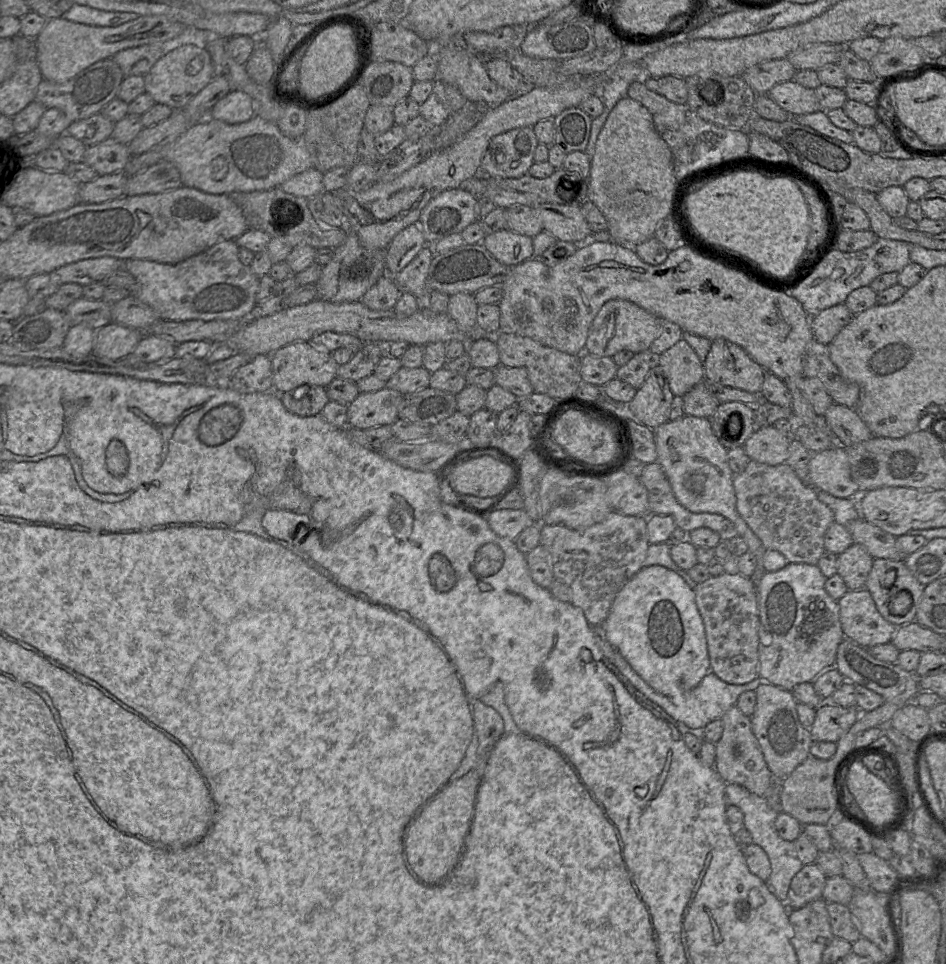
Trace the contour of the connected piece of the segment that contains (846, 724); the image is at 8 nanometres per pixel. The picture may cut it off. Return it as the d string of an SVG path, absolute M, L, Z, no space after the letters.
M824 701L817 709L810 734L814 741L837 743L858 719L857 708L844 708L830 701Z

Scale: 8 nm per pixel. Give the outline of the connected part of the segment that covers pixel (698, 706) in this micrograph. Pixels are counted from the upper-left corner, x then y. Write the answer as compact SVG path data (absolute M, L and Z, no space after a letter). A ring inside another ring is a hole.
M616 650L614 664L629 685L639 695L650 703L658 706L664 712L669 712L670 714L668 715L676 722L682 722L694 732L701 731L711 721L721 719L722 716L736 704L738 697L743 692L749 690L755 691L760 684L769 683L766 679L756 678L753 681L742 685L729 684L722 681L715 673L710 671L695 688L684 692L681 695L661 695L660 693L655 692L653 688L648 687L650 682L646 680L643 681L642 676L637 673L630 663Z

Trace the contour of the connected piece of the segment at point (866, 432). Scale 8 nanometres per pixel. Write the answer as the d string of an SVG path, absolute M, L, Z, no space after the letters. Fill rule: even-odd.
M833 403L823 416L824 426L836 444L849 447L873 437L867 425L853 408Z

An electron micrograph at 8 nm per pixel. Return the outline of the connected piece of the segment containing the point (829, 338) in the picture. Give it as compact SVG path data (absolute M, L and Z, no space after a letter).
M845 303L821 311L817 316L811 317L814 338L819 343L829 345L854 316Z

